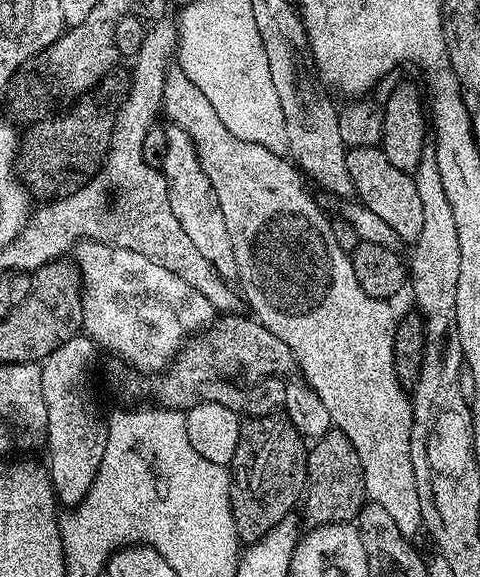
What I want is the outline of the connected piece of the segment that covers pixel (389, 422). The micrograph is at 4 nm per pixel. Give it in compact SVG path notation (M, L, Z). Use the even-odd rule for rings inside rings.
M181 69L167 70L162 90L162 107L164 115L170 118L169 122L175 127L184 129L184 133L188 133L188 137L192 137L204 173L208 177L208 181L212 181L218 208L220 213L224 213L224 225L228 229L228 237L232 241L232 253L236 257L236 269L238 270L236 283L240 288L241 298L243 295L247 305L250 306L249 314L262 323L264 329L268 329L268 333L276 333L276 337L280 337L280 341L284 341L284 345L288 345L300 371L302 367L303 373L306 374L305 382L319 395L320 400L324 403L324 409L328 409L331 424L337 430L342 431L348 437L348 441L352 441L352 447L356 449L356 453L360 453L360 465L364 465L364 485L369 502L380 505L380 509L385 509L392 516L392 521L396 521L396 529L400 529L400 533L414 537L417 531L423 530L420 497L416 493L416 473L412 469L412 453L410 452L414 404L407 388L403 387L402 382L396 377L394 339L398 315L391 307L393 304L385 299L369 297L368 293L361 289L360 283L356 280L353 258L349 252L338 245L333 222L326 219L325 213L318 208L317 201L306 192L306 187L302 184L303 172L299 171L286 155L272 153L268 149L264 149L264 145L256 145L252 141L240 141L240 137L228 133L228 128L225 127L224 121L220 121L216 109L212 109L208 97L204 97L204 93L200 93L200 89L196 89L196 85L192 85L192 81L188 81L186 72Z

